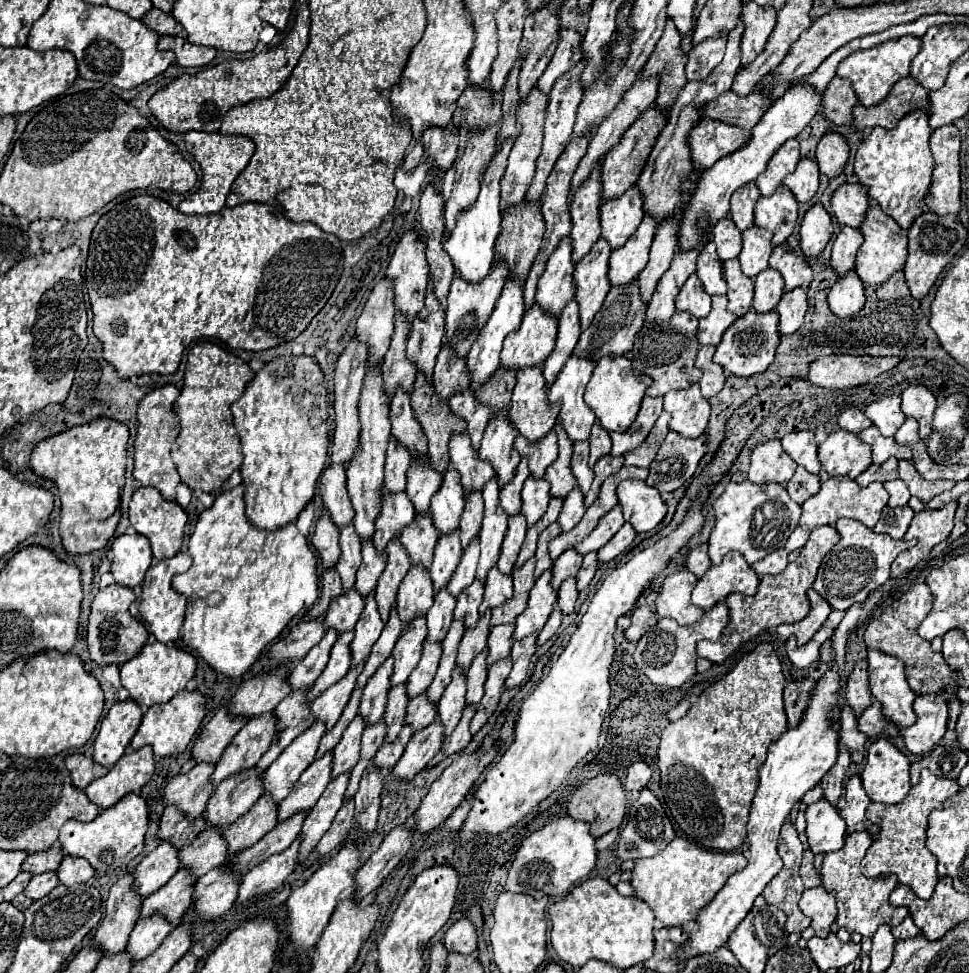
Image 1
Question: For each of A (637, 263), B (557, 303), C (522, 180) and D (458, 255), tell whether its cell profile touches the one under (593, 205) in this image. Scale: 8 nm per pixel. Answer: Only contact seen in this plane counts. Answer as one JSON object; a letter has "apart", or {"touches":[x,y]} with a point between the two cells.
{"A":"apart","B":{"touches":[570,250]},"C":"apart","D":"apart"}

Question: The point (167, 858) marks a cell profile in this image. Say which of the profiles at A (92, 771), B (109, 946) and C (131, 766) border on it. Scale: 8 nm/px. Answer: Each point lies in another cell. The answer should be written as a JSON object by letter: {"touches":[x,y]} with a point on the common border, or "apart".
{"A":"apart","B":{"touches":[132,885]},"C":"apart"}

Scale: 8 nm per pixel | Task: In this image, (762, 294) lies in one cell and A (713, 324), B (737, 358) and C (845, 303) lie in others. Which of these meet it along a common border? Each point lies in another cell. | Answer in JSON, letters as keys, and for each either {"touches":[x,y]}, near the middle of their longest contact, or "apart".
{"A":"apart","B":{"touches":[762,312]},"C":"apart"}

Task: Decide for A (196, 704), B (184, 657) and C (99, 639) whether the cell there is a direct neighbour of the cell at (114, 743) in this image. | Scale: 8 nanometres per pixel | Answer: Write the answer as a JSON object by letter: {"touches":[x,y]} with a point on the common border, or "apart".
{"A":{"touches":[137,729]},"B":{"touches":[137,702]},"C":"apart"}

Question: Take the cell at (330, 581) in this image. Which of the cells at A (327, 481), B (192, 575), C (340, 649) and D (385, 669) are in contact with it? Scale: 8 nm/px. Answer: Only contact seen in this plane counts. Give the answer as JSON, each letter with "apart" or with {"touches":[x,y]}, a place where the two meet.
{"A":"apart","B":{"touches":[317,595]},"C":"apart","D":"apart"}

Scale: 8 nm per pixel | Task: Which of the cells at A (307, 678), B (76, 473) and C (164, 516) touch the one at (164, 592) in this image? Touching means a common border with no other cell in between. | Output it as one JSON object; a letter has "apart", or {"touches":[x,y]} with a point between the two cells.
{"A":"apart","B":"apart","C":{"touches":[170,556]}}

